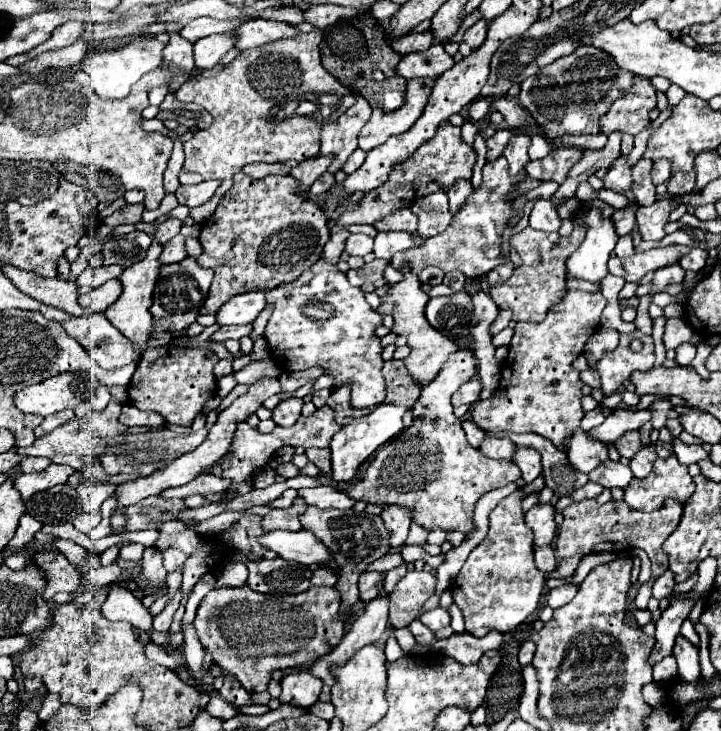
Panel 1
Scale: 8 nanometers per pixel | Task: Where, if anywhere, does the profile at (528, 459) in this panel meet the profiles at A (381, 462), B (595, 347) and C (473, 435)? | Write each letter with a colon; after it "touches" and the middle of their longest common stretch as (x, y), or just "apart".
A: touches (517, 467)
B: apart
C: apart

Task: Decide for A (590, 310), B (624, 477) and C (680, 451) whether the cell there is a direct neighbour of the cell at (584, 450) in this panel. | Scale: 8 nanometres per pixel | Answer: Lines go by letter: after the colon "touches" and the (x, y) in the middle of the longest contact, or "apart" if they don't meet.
A: touches (570, 436)
B: touches (596, 466)
C: apart

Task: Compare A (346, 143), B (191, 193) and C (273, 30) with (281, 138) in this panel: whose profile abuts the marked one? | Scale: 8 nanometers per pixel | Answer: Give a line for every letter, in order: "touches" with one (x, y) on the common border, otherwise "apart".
A: touches (334, 121)
B: touches (213, 180)
C: touches (271, 41)

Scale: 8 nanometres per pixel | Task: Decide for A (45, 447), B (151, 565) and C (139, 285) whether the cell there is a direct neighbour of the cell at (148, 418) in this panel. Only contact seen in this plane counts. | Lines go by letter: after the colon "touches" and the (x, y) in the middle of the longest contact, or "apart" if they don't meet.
A: touches (119, 417)
B: apart
C: apart

